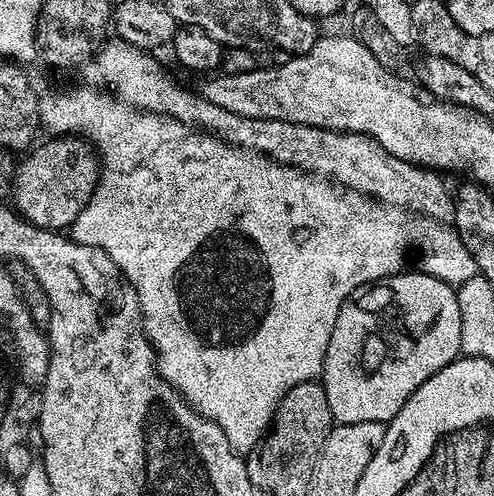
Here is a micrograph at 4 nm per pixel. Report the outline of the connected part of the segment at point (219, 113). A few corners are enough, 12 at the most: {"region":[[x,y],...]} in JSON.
{"region":[[108,40],[73,242],[247,454],[342,304],[478,274],[437,171]]}

